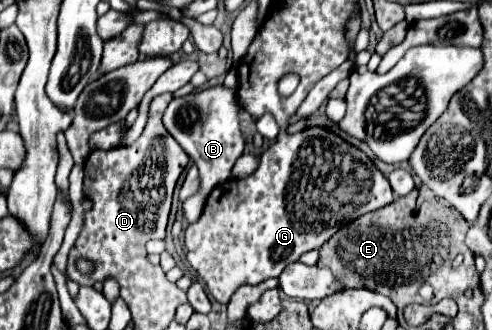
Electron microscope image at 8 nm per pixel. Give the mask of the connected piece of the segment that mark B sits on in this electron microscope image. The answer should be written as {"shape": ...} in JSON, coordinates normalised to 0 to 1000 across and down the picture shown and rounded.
{"shape":[[[433,258],[421,270],[396,270],[376,294],[356,294],[331,348],[335,391],[352,409],[352,421],[372,445],[372,458],[388,476],[388,488],[404,512],[404,579],[372,609],[372,664],[392,676],[404,664],[417,627],[417,603],[433,567],[461,548],[470,536],[470,512],[478,488],[494,470],[494,409],[486,397],[486,312],[482,282],[457,258]]]}

